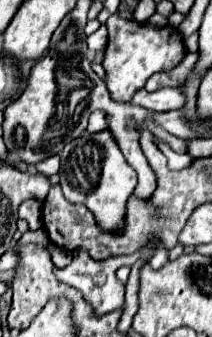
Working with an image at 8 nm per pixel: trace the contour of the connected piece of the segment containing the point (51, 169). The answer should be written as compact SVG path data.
M56 155L56 157L50 157L50 159L42 161L40 165L36 165L36 169L38 169L38 173L52 177L54 173L58 173L58 165L60 165L60 161L58 161L58 155Z

